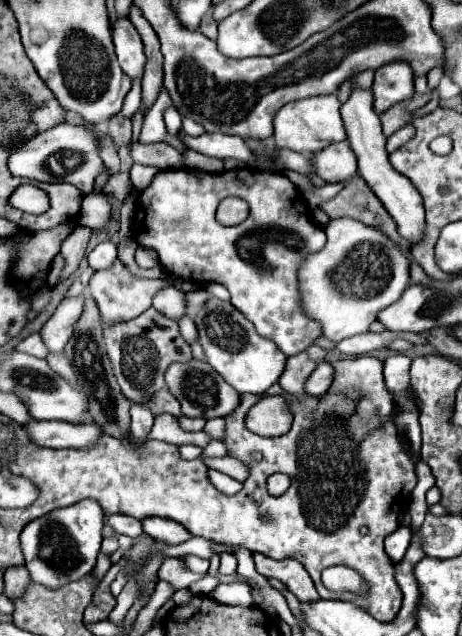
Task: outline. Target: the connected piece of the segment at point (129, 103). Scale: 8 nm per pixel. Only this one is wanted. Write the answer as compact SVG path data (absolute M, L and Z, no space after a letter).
M134 81L130 93L128 93L126 99L124 99L124 107L122 107L122 115L124 115L126 119L132 119L134 113L140 109L140 97L142 97L142 95L140 95L140 81Z

